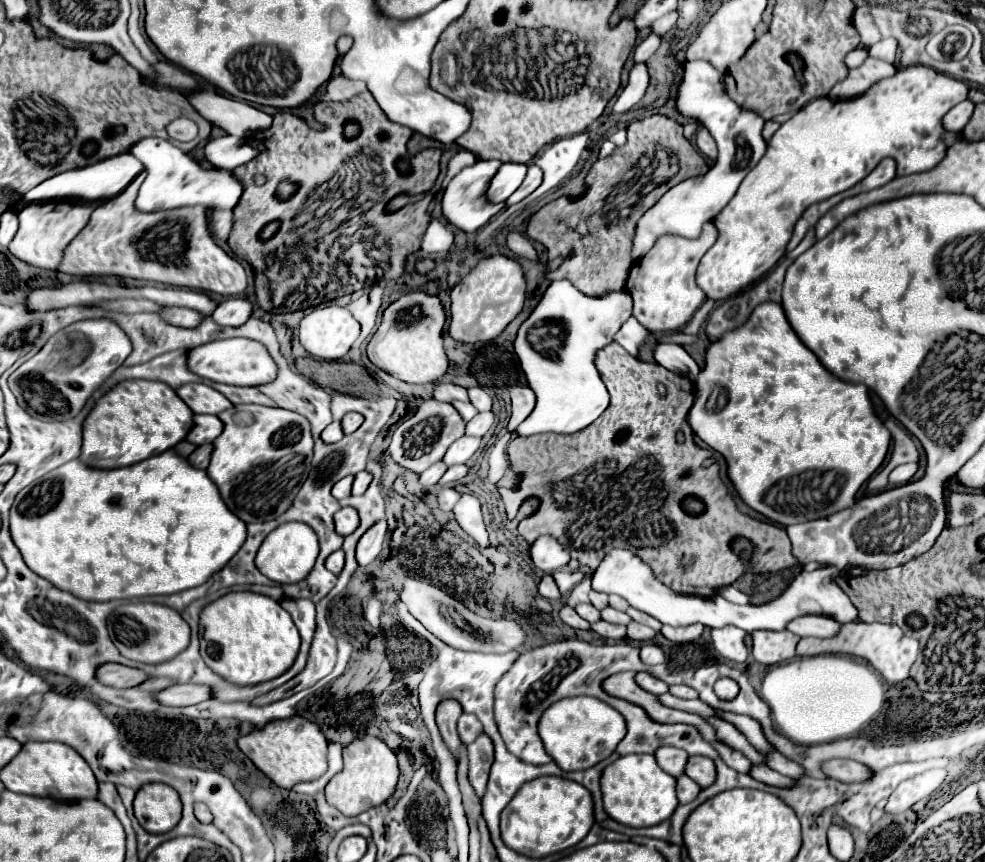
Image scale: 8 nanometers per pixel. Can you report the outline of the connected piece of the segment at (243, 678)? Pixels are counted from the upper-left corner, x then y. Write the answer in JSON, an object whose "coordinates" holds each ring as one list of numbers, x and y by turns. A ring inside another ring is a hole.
{"coordinates":[[236,591,212,601,200,613,200,655,212,671,230,683,254,685,274,679,290,669,298,649,298,629,290,613,272,597]]}

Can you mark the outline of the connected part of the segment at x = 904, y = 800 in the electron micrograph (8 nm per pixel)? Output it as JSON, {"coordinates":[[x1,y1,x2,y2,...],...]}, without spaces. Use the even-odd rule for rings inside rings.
{"coordinates":[[934,769,934,771,926,771,914,779,900,783,896,787,896,791,890,795,890,799,886,803,886,811,888,813,902,813,902,811,910,809,916,801,930,797,944,783,944,779,946,779,946,771]]}

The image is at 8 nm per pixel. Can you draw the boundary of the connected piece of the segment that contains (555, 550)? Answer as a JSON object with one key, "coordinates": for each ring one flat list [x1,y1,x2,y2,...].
{"coordinates":[[540,537,530,547,530,555,534,565,544,573,552,573,568,563,568,551,554,537]]}

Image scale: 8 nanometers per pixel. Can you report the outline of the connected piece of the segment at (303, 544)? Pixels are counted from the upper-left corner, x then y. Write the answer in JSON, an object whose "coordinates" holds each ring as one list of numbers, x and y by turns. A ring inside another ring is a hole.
{"coordinates":[[288,521,288,523,278,525,262,541,258,555,256,555,256,567,262,575,270,577,272,581,276,581,280,585,286,585,292,581,302,581,310,573,316,557,318,557,318,541,316,541,314,529,308,525,302,525,298,521]]}

